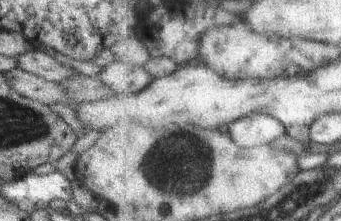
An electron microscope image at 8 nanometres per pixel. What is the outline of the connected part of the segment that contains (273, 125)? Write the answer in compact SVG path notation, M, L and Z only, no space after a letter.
M256 113L238 119L229 127L229 133L241 147L252 148L285 135L286 127L271 115Z

